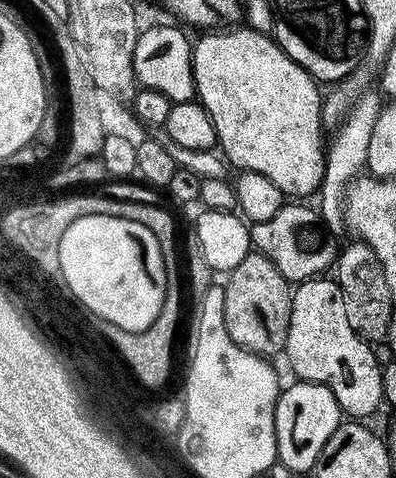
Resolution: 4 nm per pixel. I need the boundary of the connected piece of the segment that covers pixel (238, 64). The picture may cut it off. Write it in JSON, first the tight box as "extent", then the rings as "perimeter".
{"extent":[192,27,326,199],"perimeter":[[[247,27],[205,32],[192,46],[192,74],[196,97],[214,123],[219,152],[233,166],[236,164],[237,170],[266,175],[288,199],[308,199],[304,197],[319,190],[326,154],[325,146],[320,146],[322,89],[316,78],[297,61],[291,61],[269,34]]]}

